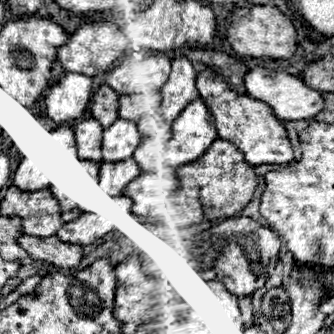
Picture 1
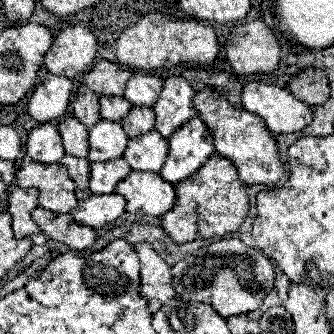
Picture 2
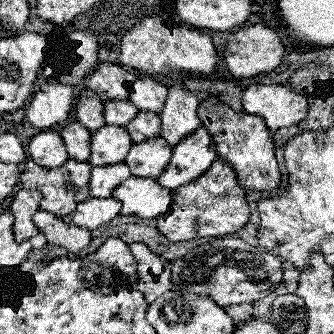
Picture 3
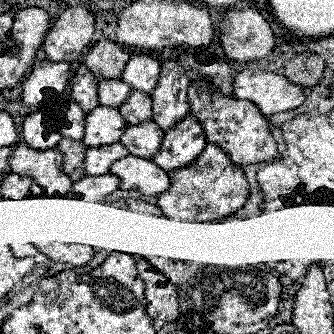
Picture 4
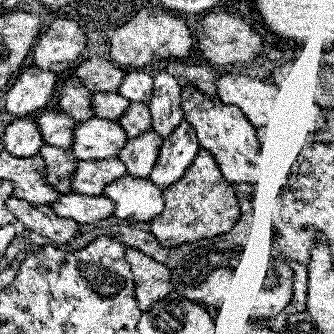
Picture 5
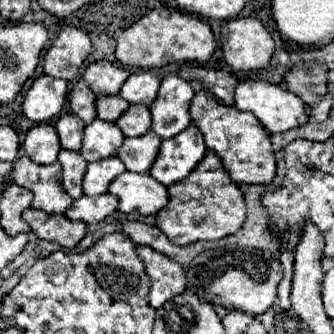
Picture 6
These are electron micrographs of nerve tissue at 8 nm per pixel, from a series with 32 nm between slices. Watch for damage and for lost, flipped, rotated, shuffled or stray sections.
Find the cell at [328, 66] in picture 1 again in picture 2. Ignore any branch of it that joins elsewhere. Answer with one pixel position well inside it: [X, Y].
[311, 86]

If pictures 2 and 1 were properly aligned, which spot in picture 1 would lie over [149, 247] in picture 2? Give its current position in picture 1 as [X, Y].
[134, 262]

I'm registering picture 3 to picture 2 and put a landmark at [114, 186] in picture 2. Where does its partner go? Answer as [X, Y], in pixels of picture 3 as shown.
[113, 190]

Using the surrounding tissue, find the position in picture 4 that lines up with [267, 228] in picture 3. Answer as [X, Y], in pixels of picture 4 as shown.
[267, 197]

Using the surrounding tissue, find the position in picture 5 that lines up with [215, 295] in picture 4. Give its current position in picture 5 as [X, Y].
[203, 271]

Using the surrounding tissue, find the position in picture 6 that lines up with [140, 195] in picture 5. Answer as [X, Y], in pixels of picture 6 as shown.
[143, 189]

